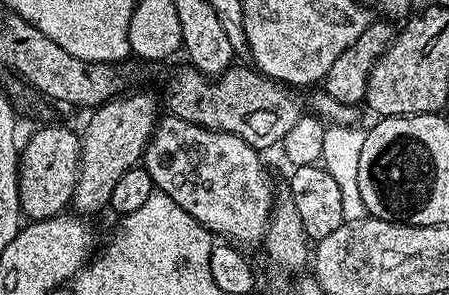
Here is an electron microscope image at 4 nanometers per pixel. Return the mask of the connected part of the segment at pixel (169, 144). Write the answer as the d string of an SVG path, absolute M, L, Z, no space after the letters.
M167 113L155 124L155 131L151 134L146 151L143 152L141 163L147 169L154 186L173 197L173 201L193 216L206 231L210 231L212 236L219 238L220 235L223 238L220 240L230 241L240 248L258 248L267 236L271 205L275 196L275 189L271 187L271 181L259 155L260 152L256 148L233 134L210 130Z

